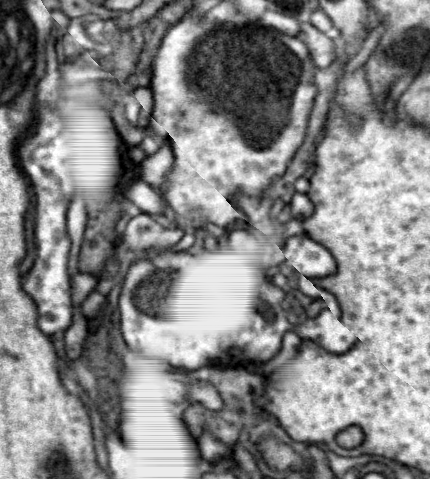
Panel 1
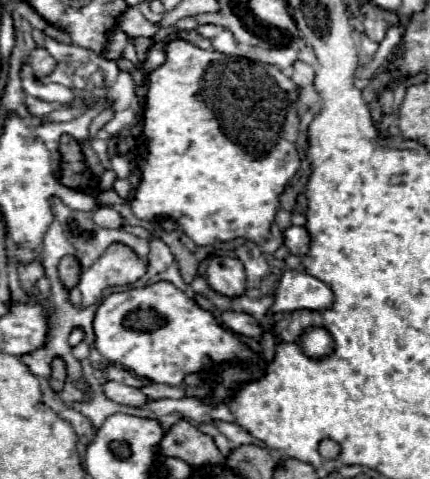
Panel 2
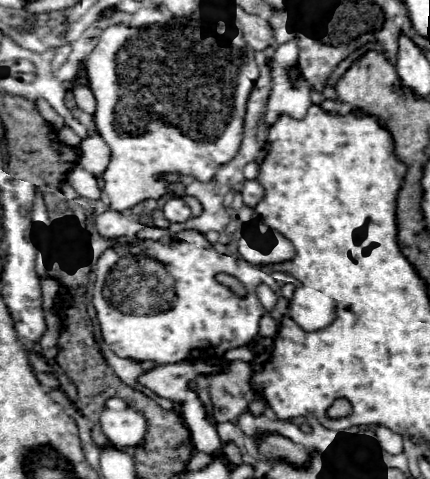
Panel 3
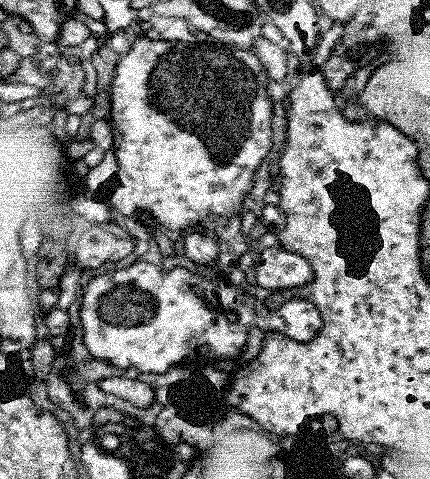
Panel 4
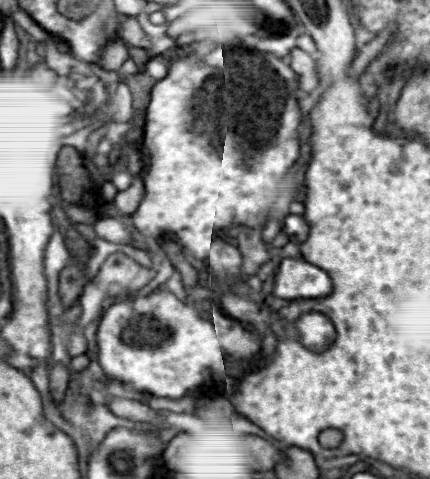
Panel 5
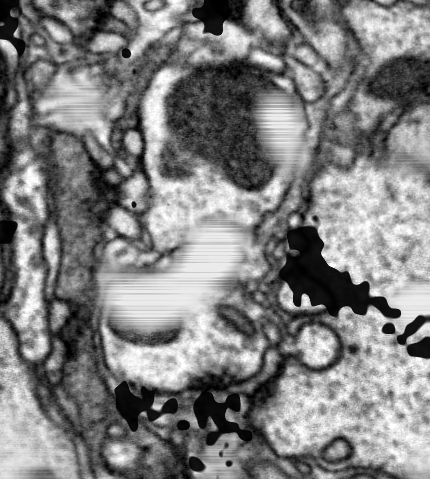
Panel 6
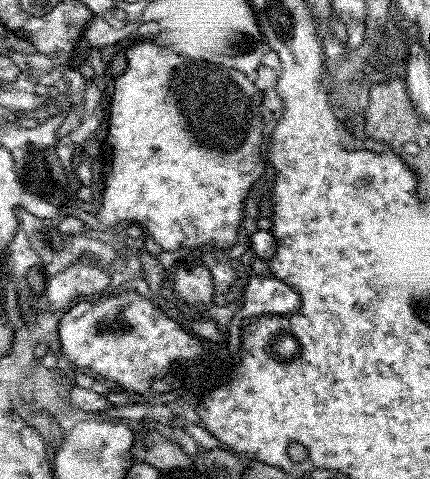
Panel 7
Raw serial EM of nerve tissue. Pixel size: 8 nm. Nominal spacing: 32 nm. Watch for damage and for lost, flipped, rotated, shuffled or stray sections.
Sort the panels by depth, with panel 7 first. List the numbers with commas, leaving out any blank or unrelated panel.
7, 2, 5, 4, 1, 6, 3

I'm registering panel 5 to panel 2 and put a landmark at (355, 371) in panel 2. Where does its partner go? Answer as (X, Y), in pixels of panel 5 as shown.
(354, 359)

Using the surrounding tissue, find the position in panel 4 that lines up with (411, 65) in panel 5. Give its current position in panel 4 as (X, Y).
(377, 46)

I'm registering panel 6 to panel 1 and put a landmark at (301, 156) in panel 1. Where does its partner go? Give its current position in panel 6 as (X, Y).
(293, 192)

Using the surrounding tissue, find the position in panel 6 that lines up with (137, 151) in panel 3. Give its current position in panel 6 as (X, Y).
(182, 195)

